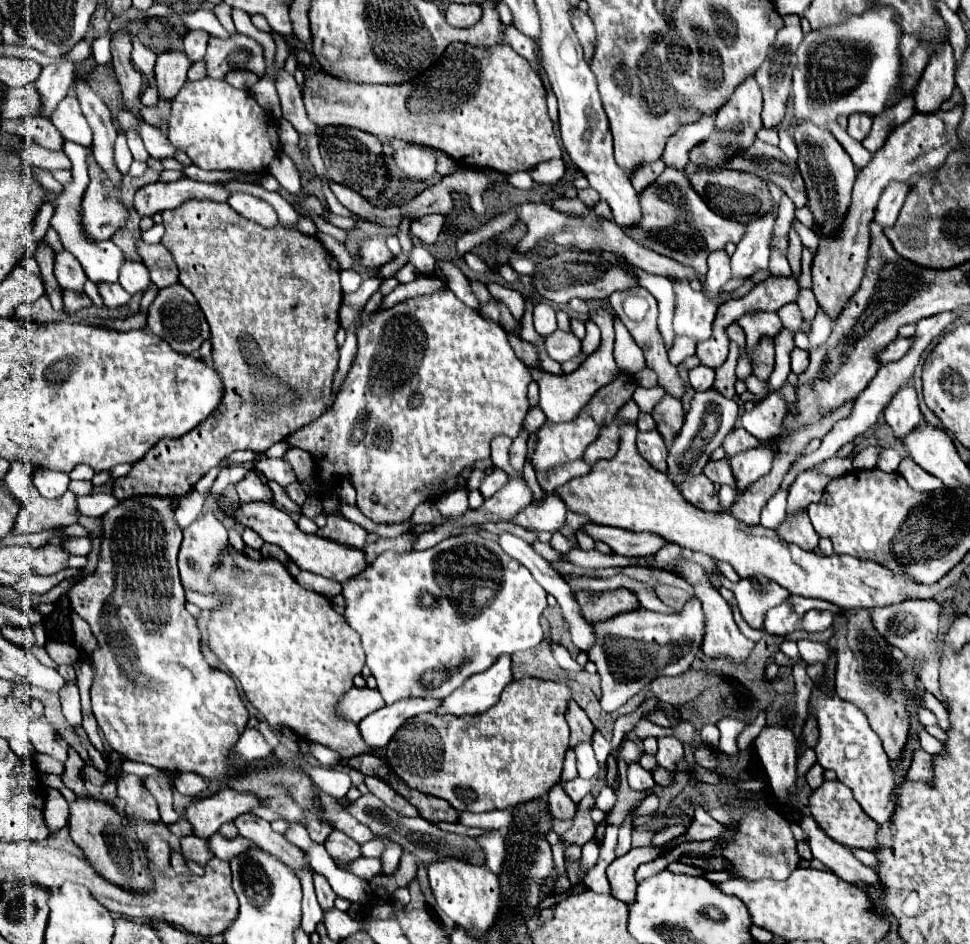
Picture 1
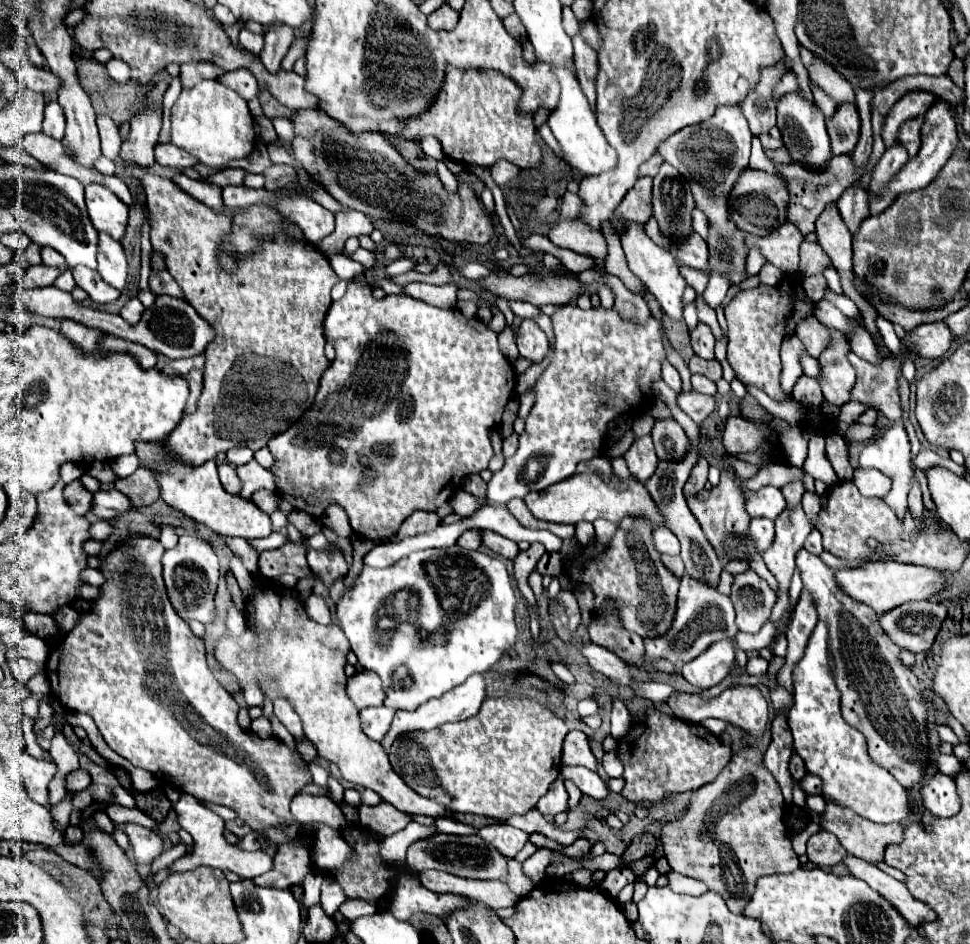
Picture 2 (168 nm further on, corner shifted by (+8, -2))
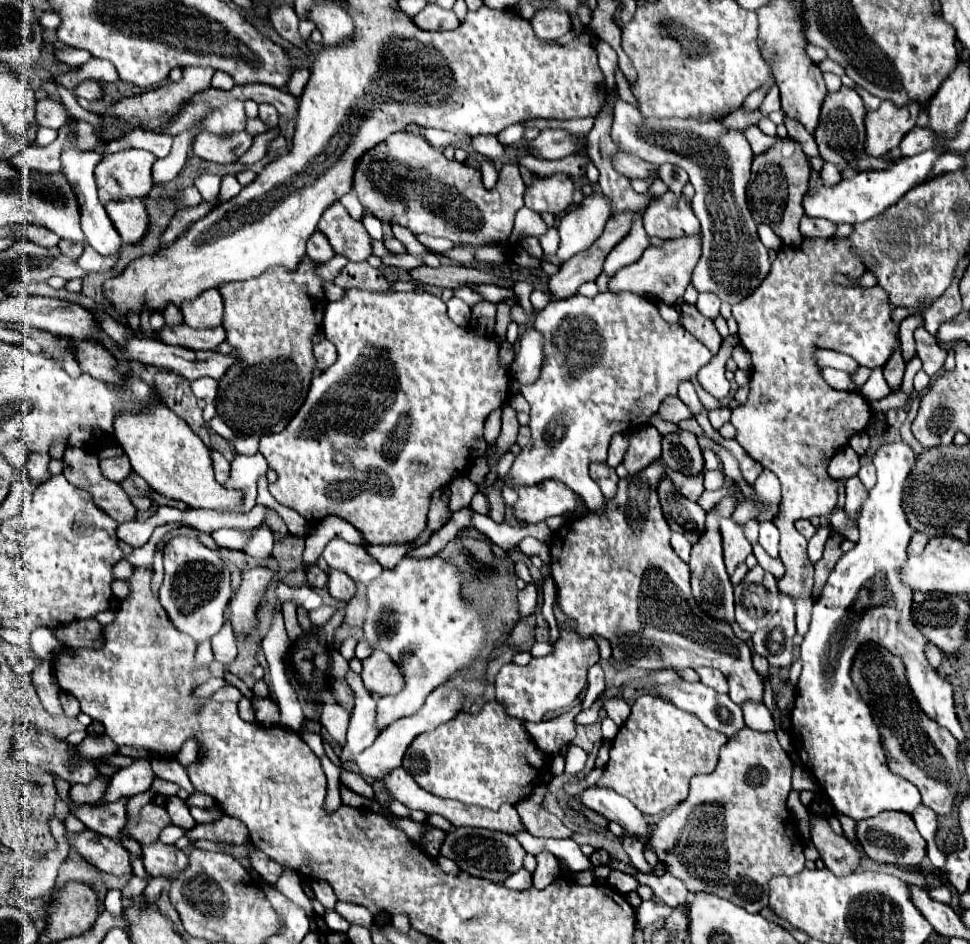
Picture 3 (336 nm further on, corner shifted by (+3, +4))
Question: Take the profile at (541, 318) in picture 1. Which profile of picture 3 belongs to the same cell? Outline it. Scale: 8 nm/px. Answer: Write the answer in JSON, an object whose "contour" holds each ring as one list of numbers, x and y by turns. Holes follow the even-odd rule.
{"contour":[[530,329,524,331,522,339,520,339,520,351,510,367,512,377,522,383,522,385,530,385,538,379,540,375,540,367,542,367,542,335,538,335,538,331]]}

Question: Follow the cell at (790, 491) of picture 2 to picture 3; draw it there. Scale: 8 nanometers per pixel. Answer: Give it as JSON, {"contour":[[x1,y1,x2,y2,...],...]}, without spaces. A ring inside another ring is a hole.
{"contour":[[804,237,800,247,784,245,778,251,778,257,772,261,772,271,762,281,762,285,742,303,732,307,732,315,740,327,740,341,744,349,752,355,752,373,750,373,748,403,734,409,730,421,738,429,736,441,746,449,746,453,762,467,774,471,782,483,780,513,774,519,774,525,780,531,780,559,786,567,786,575,778,581,778,589,780,593,790,595,796,603,796,627,800,635,806,635,810,625,808,607,814,603,812,599,814,565,810,563,806,553,808,541,794,529,794,519,814,515,822,517,836,507,838,483,828,475,828,463,840,447,848,445,854,433,860,433,868,427,868,421,872,417,870,403,864,401,860,393,838,391,824,381,820,373,822,369,814,359,814,351,830,349,850,355,864,367,884,367,892,351,898,347,898,325,892,321,888,293,878,285,860,287,860,285,840,285,834,281,836,273,846,275,850,281,858,281,864,271,866,267,858,259,858,255,852,253,848,237,830,237,830,239]]}

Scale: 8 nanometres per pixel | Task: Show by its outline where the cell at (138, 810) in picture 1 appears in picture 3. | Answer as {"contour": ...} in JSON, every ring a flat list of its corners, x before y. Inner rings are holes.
{"contour":[[160,841,154,845,142,845,142,851,142,861,150,877,166,877,168,881,174,881,190,863,186,853,178,851,174,845,162,845]]}

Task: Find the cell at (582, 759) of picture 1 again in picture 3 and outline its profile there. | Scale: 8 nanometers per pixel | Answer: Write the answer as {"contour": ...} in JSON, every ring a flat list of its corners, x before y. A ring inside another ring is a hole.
{"contour":[[590,787,582,793,582,801,592,807,598,809,606,819,616,821,618,825,622,825,622,829,632,835,632,837,646,837,650,831,648,821,644,819,644,813,638,811,626,797,610,791,608,787]]}

